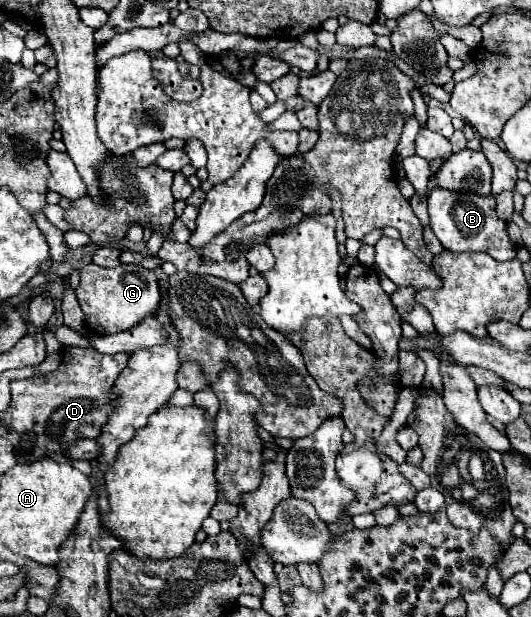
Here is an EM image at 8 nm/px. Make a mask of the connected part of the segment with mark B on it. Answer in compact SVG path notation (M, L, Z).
M433 190L429 192L429 216L433 234L449 252L487 252L497 262L515 258L515 244L507 234L507 224L495 214L493 196L451 194L445 190Z

